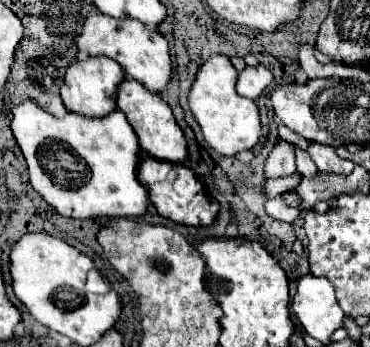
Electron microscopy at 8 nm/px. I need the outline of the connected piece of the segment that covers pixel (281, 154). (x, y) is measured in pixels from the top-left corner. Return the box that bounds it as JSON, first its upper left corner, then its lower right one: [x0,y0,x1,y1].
[264,140,296,178]

